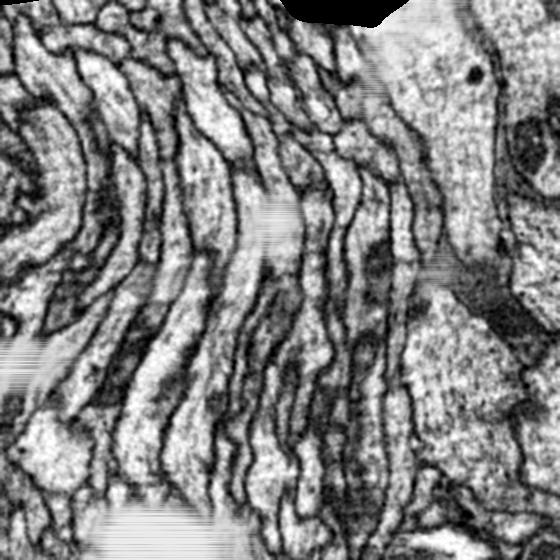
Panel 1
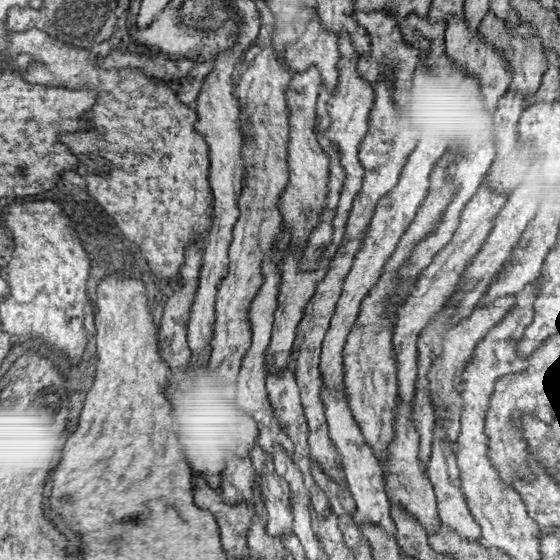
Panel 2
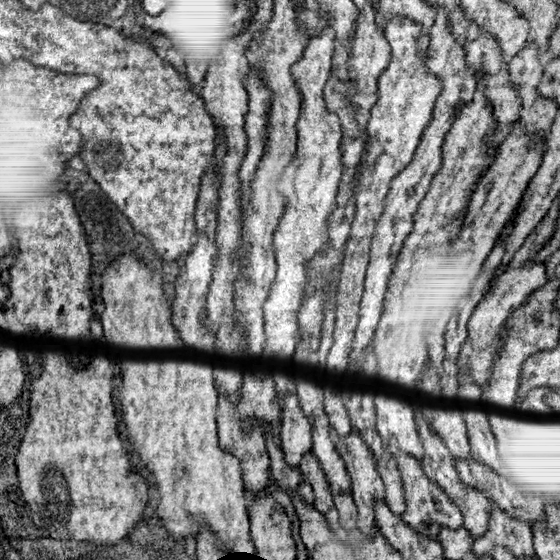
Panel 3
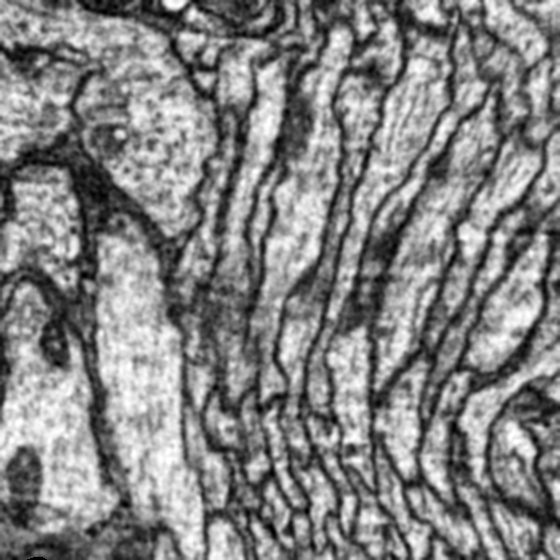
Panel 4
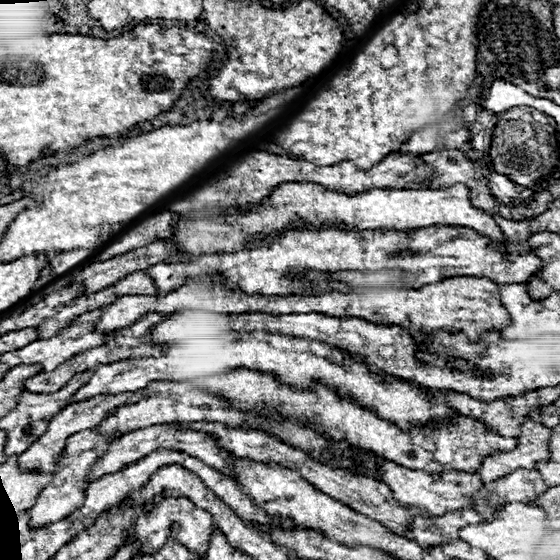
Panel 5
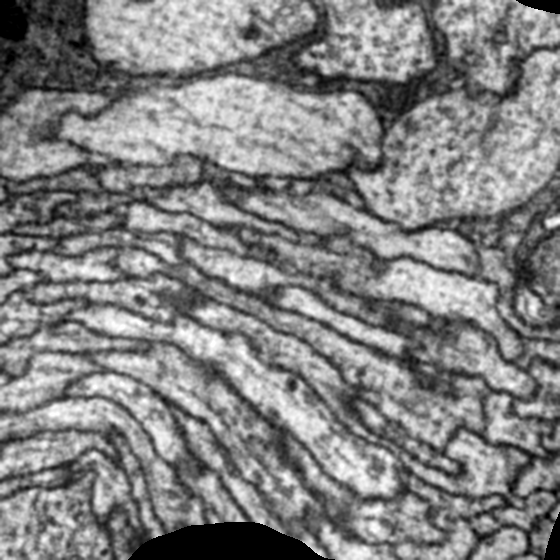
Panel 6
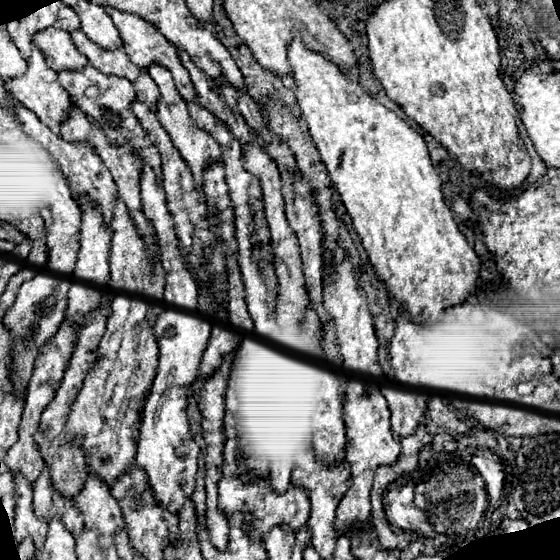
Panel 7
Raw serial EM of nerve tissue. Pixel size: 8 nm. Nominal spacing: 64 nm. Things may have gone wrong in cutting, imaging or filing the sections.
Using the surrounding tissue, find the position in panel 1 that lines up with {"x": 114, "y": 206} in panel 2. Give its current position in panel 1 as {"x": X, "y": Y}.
{"x": 491, "y": 339}

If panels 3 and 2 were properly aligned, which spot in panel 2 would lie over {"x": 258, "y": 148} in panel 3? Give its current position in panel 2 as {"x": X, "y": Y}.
{"x": 252, "y": 168}

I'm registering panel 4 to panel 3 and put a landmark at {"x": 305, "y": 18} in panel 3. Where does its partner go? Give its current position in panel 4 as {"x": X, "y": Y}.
{"x": 323, "y": 34}

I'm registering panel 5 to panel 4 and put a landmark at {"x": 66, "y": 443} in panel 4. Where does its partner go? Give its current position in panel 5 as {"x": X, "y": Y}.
{"x": 52, "y": 106}

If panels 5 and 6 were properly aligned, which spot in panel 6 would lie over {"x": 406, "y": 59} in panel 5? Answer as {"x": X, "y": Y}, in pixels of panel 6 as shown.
{"x": 490, "y": 150}

